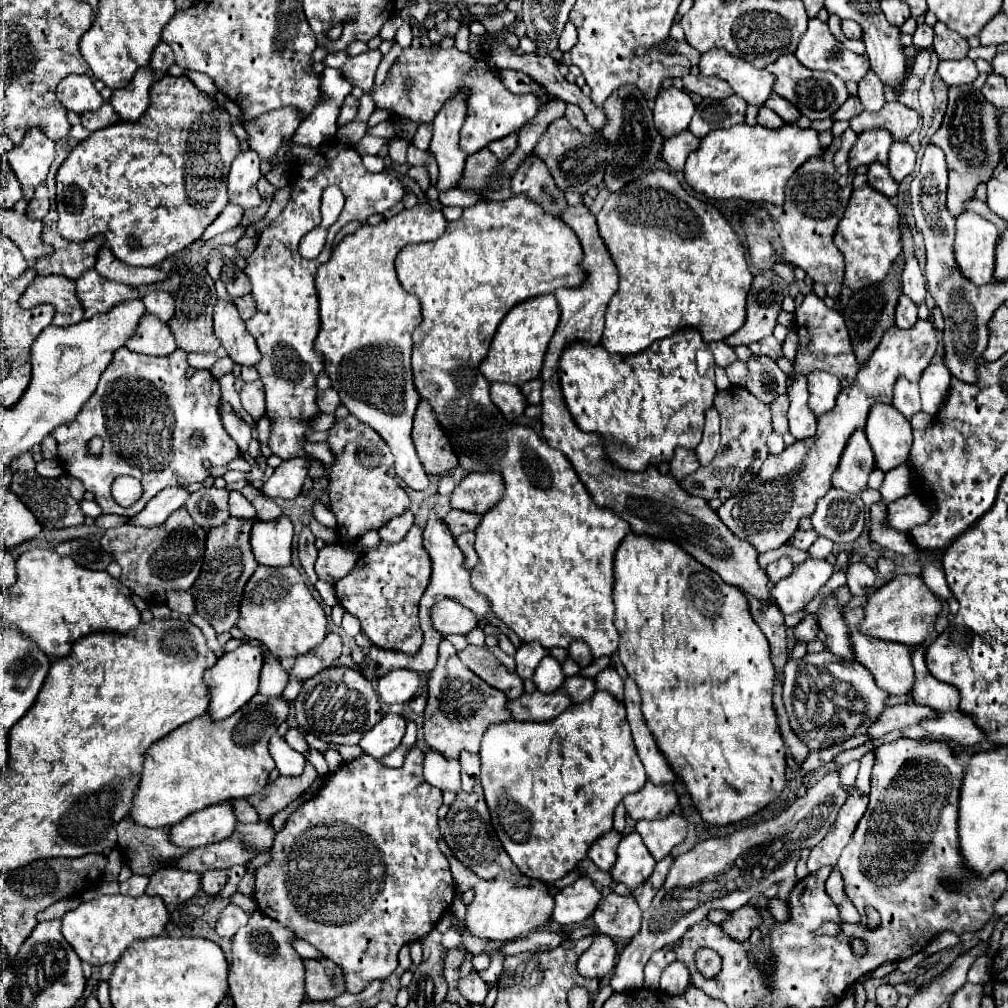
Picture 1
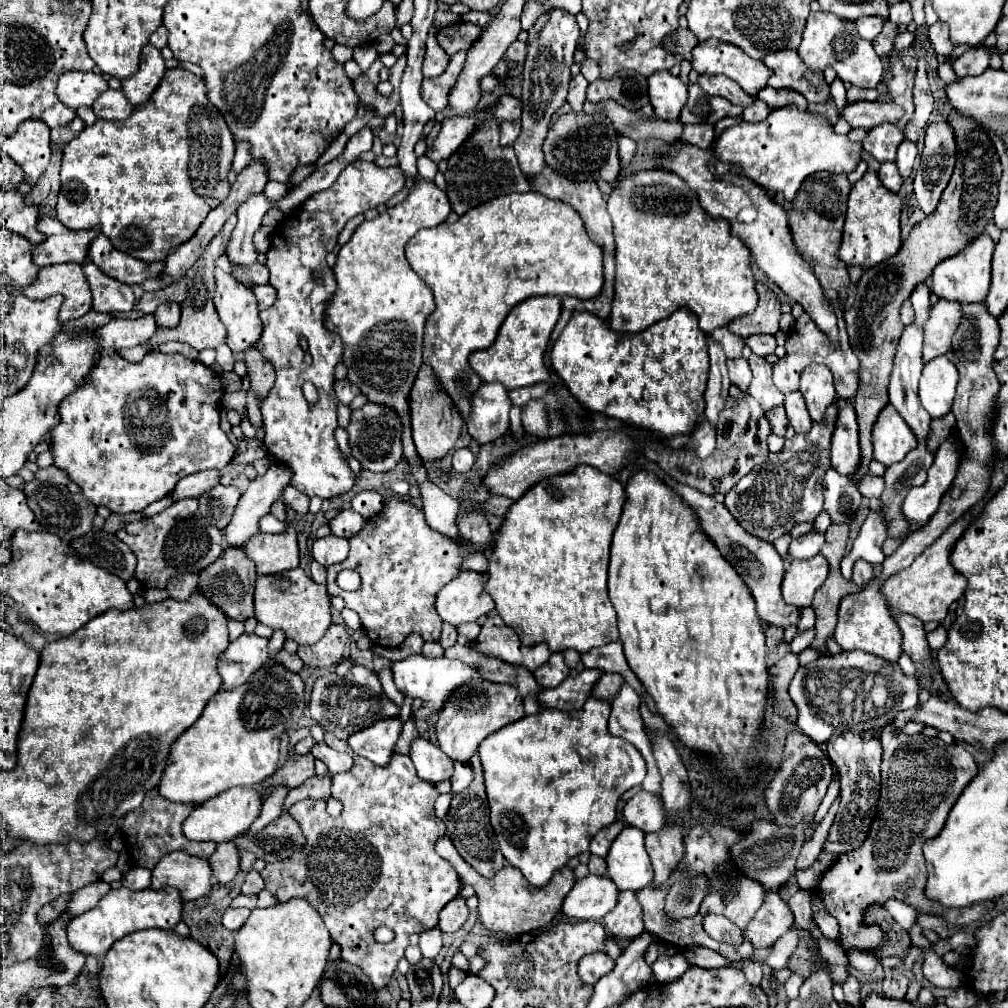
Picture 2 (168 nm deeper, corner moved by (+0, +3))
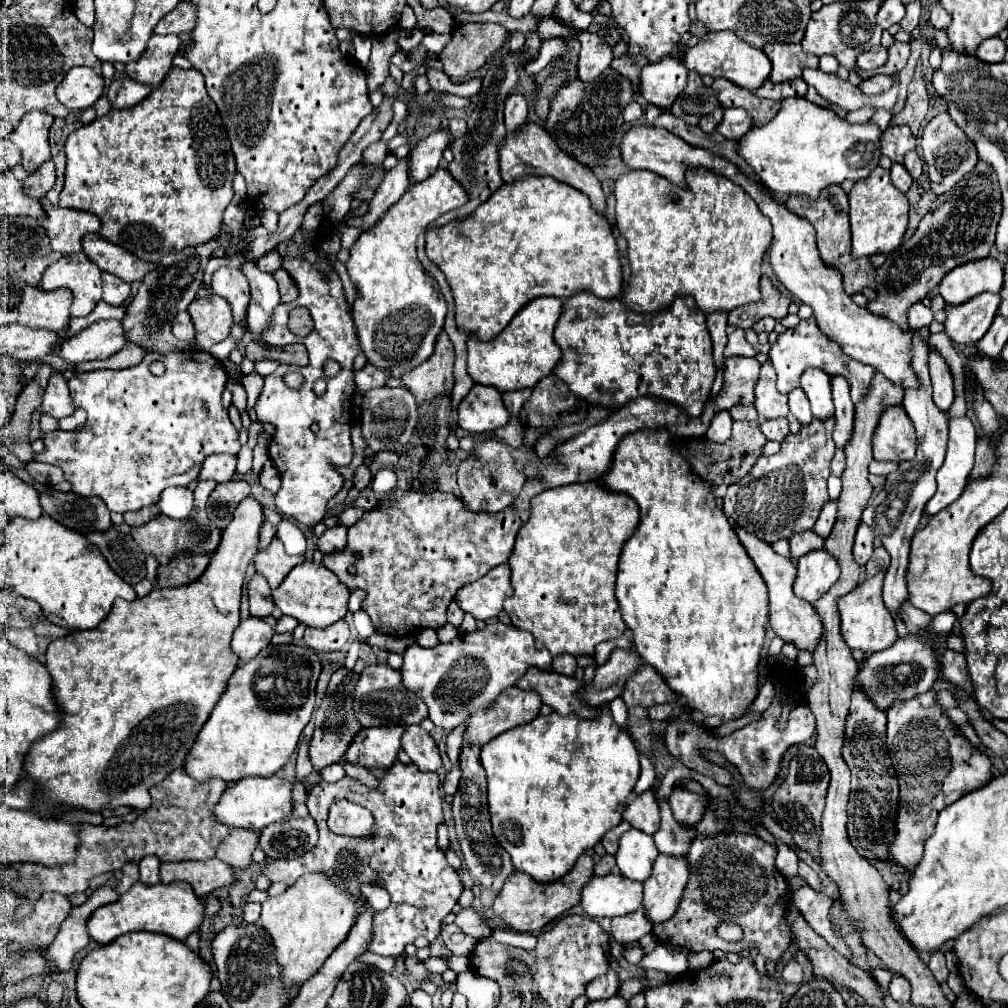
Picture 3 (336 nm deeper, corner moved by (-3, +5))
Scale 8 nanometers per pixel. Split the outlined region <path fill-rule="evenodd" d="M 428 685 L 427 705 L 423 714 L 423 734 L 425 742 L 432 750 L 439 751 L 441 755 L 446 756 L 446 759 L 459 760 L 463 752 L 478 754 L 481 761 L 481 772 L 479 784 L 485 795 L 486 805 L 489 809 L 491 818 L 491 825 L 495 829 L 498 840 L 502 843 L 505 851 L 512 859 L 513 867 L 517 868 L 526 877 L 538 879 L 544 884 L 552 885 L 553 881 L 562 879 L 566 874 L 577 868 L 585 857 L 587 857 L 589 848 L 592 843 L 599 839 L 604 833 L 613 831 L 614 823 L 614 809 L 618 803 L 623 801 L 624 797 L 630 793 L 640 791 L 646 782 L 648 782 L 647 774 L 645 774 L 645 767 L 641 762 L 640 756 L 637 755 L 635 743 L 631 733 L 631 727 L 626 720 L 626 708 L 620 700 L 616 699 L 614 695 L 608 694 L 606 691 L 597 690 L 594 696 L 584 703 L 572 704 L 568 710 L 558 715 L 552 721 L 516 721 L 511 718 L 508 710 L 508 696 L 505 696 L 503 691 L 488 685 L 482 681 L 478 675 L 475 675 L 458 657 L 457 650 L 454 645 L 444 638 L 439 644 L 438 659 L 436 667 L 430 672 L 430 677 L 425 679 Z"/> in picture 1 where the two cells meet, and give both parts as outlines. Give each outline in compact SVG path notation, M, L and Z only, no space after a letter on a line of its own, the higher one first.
M445 638L439 644L436 667L430 672L430 677L426 678L425 682L428 685L428 702L423 714L424 739L429 748L439 751L441 755L446 756L446 759L459 760L463 752L477 754L484 732L488 727L511 719L511 714L509 714L508 710L508 696L505 696L500 689L488 685L478 675L470 671L460 661L454 645Z
M597 690L591 699L584 701L584 703L572 704L568 710L564 710L564 713L558 715L552 721L516 721L511 718L500 724L491 725L484 732L481 746L477 752L481 761L481 772L478 783L484 792L486 805L491 818L491 825L495 829L498 840L500 840L502 847L504 847L510 859L512 859L513 867L517 868L526 877L538 879L544 884L552 885L553 881L562 879L570 871L577 868L577 865L587 857L592 843L596 839L599 839L601 835L604 835L604 833L613 831L612 824L614 823L614 809L617 807L616 805L623 801L624 797L627 797L630 793L640 791L646 785L646 782L648 782L645 767L641 762L640 756L637 755L631 727L626 720L626 716L626 708L620 700L616 699L614 695L608 694L606 691Z

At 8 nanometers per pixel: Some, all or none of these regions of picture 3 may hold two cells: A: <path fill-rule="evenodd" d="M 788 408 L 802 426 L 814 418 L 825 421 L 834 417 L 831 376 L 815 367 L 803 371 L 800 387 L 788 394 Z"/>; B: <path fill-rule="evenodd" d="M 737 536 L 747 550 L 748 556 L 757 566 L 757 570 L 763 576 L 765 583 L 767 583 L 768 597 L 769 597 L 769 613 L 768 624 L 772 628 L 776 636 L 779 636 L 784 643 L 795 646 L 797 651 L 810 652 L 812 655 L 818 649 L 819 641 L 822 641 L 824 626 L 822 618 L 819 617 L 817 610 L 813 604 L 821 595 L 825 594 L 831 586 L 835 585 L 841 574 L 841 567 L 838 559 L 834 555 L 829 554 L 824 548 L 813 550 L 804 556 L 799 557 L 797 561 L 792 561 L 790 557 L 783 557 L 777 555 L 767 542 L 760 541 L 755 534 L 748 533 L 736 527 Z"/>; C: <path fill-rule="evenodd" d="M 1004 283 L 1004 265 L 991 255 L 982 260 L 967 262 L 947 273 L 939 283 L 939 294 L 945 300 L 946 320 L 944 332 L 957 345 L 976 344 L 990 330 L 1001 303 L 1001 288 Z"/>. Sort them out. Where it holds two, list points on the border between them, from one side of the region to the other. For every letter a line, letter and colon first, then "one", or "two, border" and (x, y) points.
A: two, border (800, 387), (806, 396), (814, 417)
B: two, border (795, 562), (794, 593), (812, 604)
C: two, border (999, 293), (983, 291), (959, 305), (946, 305)

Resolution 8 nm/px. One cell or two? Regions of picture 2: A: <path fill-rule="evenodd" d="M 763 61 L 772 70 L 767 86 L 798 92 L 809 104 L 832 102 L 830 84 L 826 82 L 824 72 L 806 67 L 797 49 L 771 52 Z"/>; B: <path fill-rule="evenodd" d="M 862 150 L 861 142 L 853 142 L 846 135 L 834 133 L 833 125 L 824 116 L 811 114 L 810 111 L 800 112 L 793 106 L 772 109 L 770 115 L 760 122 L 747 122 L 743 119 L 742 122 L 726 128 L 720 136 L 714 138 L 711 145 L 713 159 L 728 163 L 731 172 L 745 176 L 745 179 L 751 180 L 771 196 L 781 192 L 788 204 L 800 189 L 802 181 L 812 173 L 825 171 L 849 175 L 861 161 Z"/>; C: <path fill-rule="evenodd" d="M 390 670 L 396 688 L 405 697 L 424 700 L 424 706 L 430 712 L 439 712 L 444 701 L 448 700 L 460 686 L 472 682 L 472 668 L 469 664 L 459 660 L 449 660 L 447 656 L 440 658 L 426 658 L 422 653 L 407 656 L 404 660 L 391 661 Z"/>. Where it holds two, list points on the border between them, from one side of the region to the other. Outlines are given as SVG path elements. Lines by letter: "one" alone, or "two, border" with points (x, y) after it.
A: one
B: one
C: one

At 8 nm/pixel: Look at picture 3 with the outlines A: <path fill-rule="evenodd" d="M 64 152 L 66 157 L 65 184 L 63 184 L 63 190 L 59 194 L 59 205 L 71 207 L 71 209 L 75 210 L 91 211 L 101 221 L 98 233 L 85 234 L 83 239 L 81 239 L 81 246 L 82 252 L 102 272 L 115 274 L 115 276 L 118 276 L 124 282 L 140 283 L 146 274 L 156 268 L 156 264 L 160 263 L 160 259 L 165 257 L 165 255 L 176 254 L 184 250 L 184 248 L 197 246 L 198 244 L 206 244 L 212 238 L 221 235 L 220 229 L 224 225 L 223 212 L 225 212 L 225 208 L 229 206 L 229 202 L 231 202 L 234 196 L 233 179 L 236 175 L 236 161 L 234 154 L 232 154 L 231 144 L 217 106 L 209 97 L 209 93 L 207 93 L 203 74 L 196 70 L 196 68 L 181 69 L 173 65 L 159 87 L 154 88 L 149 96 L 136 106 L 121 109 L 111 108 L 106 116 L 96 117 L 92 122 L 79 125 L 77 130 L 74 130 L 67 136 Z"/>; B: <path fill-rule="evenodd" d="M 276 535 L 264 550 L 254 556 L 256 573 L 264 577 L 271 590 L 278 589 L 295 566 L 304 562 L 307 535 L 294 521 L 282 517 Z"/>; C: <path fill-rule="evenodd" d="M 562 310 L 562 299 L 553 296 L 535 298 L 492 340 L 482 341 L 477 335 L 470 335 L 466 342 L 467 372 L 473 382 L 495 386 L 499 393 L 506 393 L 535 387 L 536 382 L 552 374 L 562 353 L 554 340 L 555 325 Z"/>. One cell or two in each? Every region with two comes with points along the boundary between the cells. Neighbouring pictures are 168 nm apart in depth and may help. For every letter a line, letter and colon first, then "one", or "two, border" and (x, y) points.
A: two, border (98, 233), (137, 257), (155, 264)
B: two, border (276, 535), (287, 553), (304, 557)
C: one

